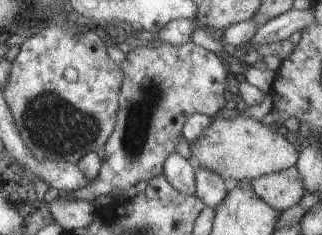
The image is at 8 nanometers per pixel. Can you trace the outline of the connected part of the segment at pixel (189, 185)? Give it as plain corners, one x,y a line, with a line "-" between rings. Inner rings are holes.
177,152
165,160
162,173
177,192
185,196
196,194
195,166

